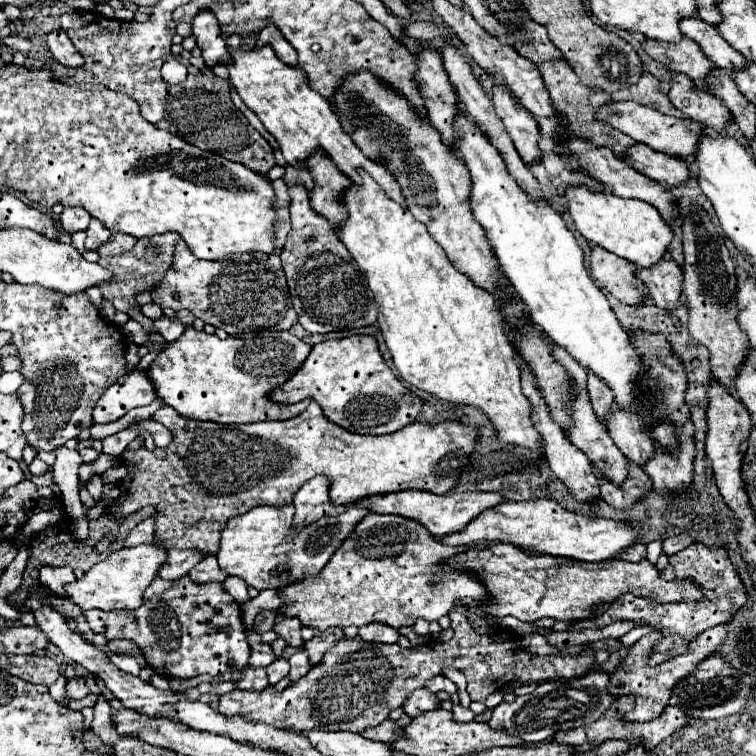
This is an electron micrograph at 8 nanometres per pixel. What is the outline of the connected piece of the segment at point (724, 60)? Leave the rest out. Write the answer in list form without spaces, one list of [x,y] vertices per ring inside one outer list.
[[[686,18],[682,20],[680,30],[684,36],[694,40],[702,48],[702,52],[706,52],[706,58],[712,60],[718,68],[742,70],[746,66],[746,58],[736,52],[726,40],[722,40],[716,26],[706,24],[700,18]]]

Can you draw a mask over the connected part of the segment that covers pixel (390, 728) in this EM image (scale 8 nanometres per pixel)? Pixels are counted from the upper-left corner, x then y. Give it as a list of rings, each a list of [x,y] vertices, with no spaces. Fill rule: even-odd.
[[[386,718],[382,724],[378,724],[376,728],[366,728],[364,732],[362,732],[362,736],[364,738],[368,738],[368,740],[376,740],[376,742],[392,742],[392,740],[396,740],[398,738],[398,726],[396,726],[396,722],[394,720],[390,720],[390,718]]]

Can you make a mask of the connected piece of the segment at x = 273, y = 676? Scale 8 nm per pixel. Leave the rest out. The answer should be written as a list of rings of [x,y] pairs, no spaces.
[[[284,658],[274,660],[274,662],[266,668],[266,672],[268,672],[268,682],[274,686],[278,680],[282,680],[284,676],[288,676],[288,670],[290,670],[288,660],[284,660]]]

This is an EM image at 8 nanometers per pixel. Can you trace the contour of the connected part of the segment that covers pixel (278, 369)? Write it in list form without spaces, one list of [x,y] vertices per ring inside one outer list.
[[[186,326],[186,330],[180,334],[178,340],[170,342],[150,364],[148,378],[156,388],[156,396],[162,398],[164,404],[178,410],[184,418],[190,420],[210,420],[218,424],[246,424],[246,422],[264,422],[264,420],[288,420],[298,416],[310,400],[286,406],[270,402],[270,394],[274,386],[284,384],[306,360],[310,354],[310,346],[298,340],[294,334],[286,332],[272,332],[266,330],[260,336],[246,336],[246,338],[234,338],[228,336],[220,340],[216,334],[198,332],[192,326]]]

